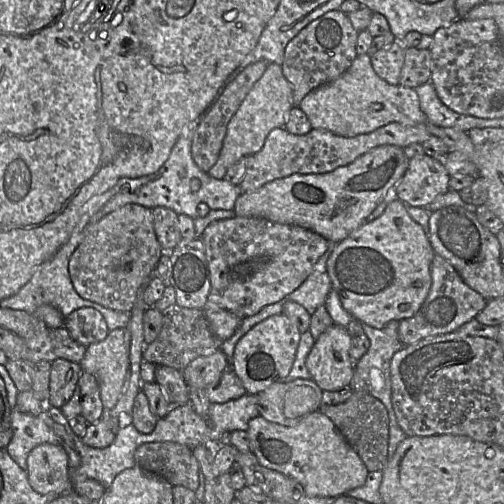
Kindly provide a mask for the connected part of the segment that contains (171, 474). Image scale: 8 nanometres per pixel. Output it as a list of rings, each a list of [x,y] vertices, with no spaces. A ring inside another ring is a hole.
[[[150,442],[134,453],[136,465],[166,479],[172,486],[184,486],[196,491],[200,466],[193,451],[174,442]]]

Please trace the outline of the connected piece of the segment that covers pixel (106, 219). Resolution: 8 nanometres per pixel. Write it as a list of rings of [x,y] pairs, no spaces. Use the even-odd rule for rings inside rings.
[[[130,203],[105,215],[91,228],[70,258],[70,278],[82,298],[113,310],[129,312],[135,304],[139,288],[143,284],[147,285],[147,281],[155,275],[156,265],[163,252],[154,231],[151,209]]]

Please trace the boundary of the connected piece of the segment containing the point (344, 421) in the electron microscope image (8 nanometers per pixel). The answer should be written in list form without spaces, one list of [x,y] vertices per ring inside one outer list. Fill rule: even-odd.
[[[354,391],[343,403],[320,406],[347,442],[359,454],[369,472],[383,470],[388,462],[389,416],[385,405],[370,393]]]

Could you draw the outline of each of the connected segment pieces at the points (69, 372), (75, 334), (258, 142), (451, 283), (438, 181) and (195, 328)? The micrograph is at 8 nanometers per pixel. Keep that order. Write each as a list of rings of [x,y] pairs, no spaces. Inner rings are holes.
[[[58,358],[50,372],[48,408],[61,408],[72,397],[83,369],[80,363]]]
[[[92,307],[74,310],[65,318],[64,326],[71,338],[86,347],[104,340],[110,331],[103,315]]]
[[[269,63],[262,77],[254,84],[229,121],[217,162],[207,172],[209,176],[223,179],[229,167],[260,151],[273,129],[285,127],[293,106],[292,87],[283,75],[281,65]]]
[[[435,254],[430,271],[431,287],[420,309],[412,317],[399,320],[398,335],[404,346],[427,337],[457,331],[463,324],[475,319],[487,304],[487,300],[470,288],[444,257]]]
[[[423,154],[409,159],[393,195],[406,205],[426,207],[450,189],[449,180],[442,160]]]
[[[175,304],[161,312],[163,326],[157,339],[145,346],[145,361],[181,371],[195,358],[209,355],[219,349],[219,341],[210,330],[203,309],[185,308]]]

